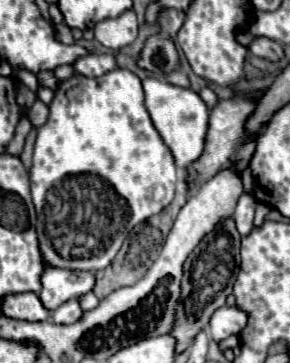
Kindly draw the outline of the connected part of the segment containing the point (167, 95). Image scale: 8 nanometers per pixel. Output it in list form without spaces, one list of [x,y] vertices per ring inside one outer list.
[[[156,77],[144,79],[142,87],[144,87],[144,105],[150,113],[150,119],[156,127],[156,131],[160,133],[162,141],[172,151],[176,165],[180,169],[186,169],[190,163],[194,163],[194,159],[198,159],[198,155],[202,155],[202,149],[204,149],[204,137],[206,137],[206,129],[208,129],[208,109],[204,105],[204,101],[200,99],[198,93],[176,87],[168,81],[156,79]]]

